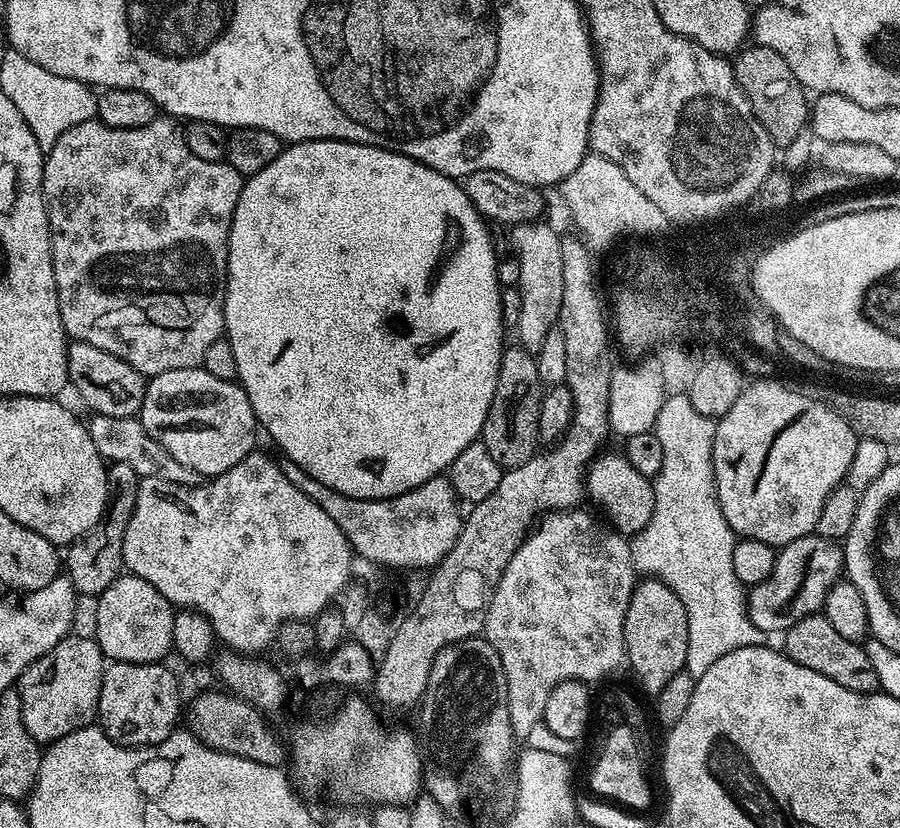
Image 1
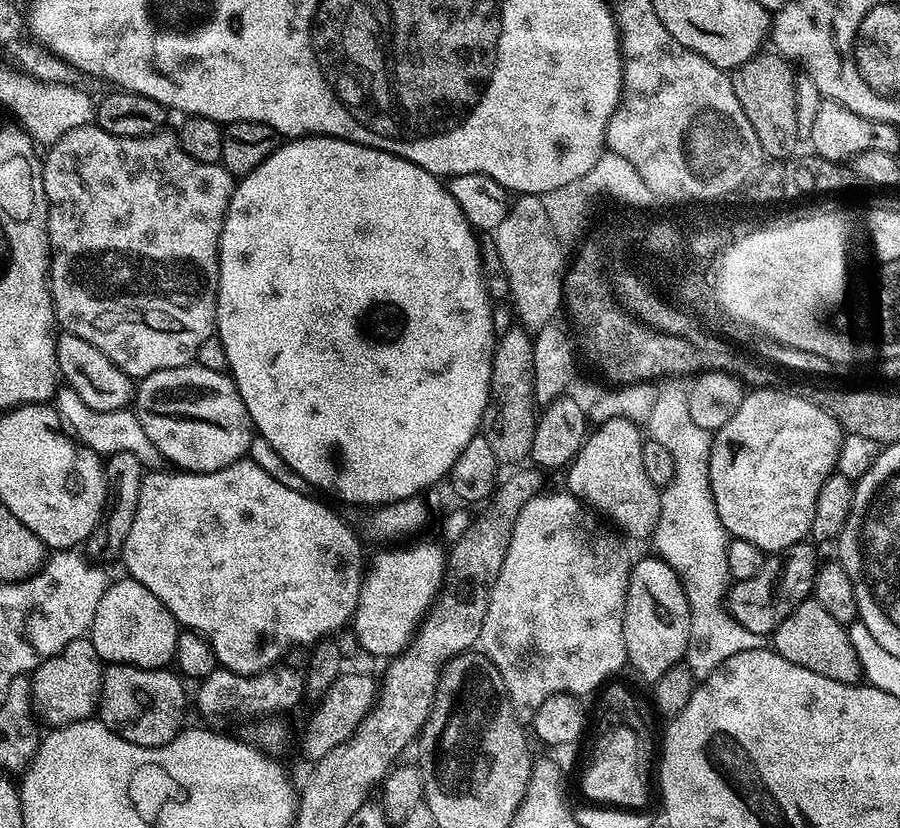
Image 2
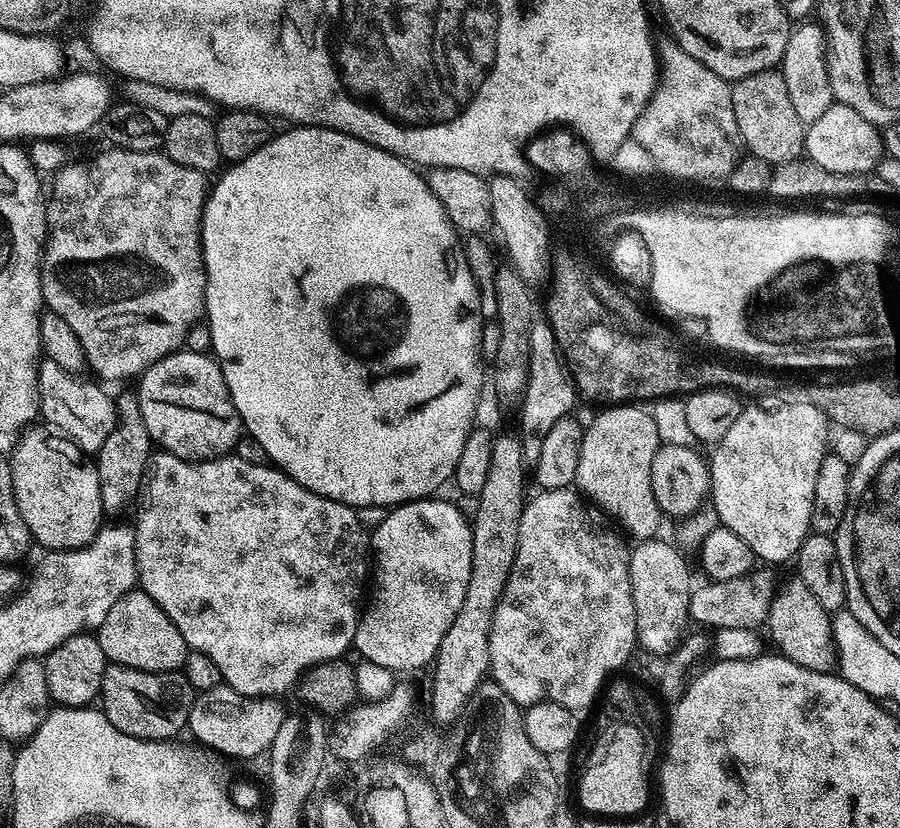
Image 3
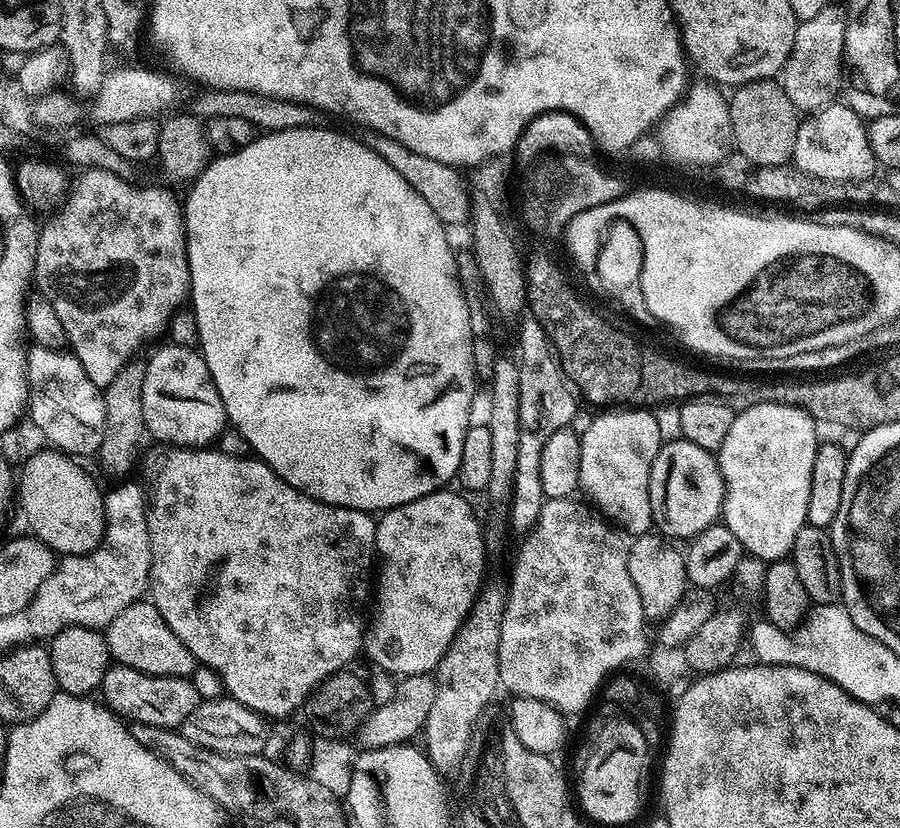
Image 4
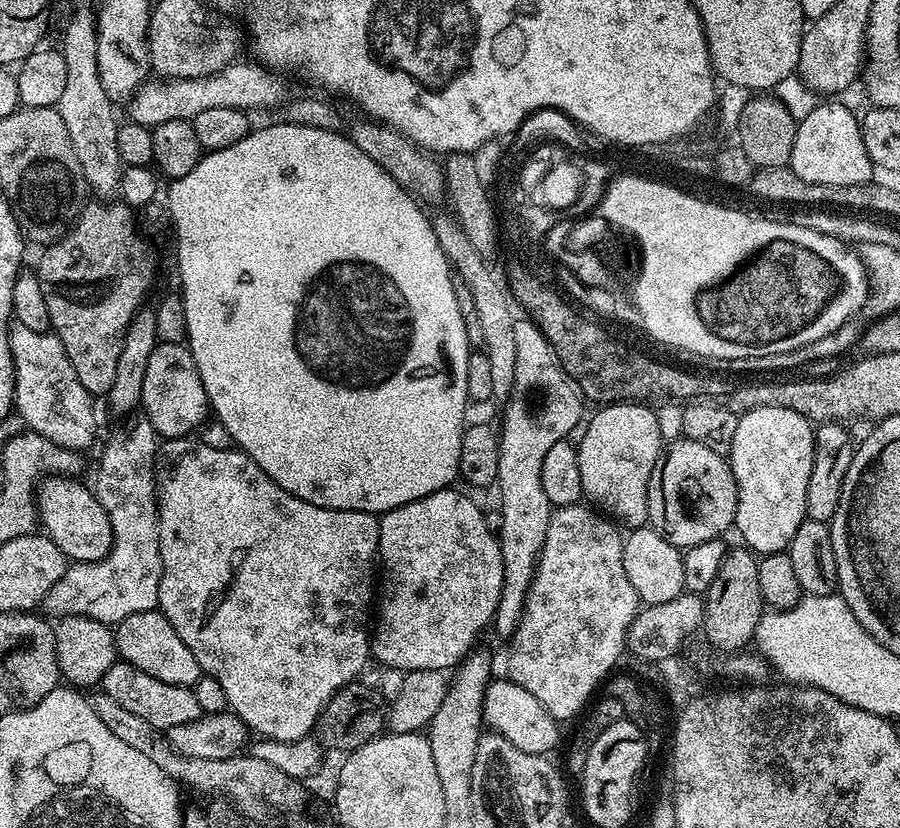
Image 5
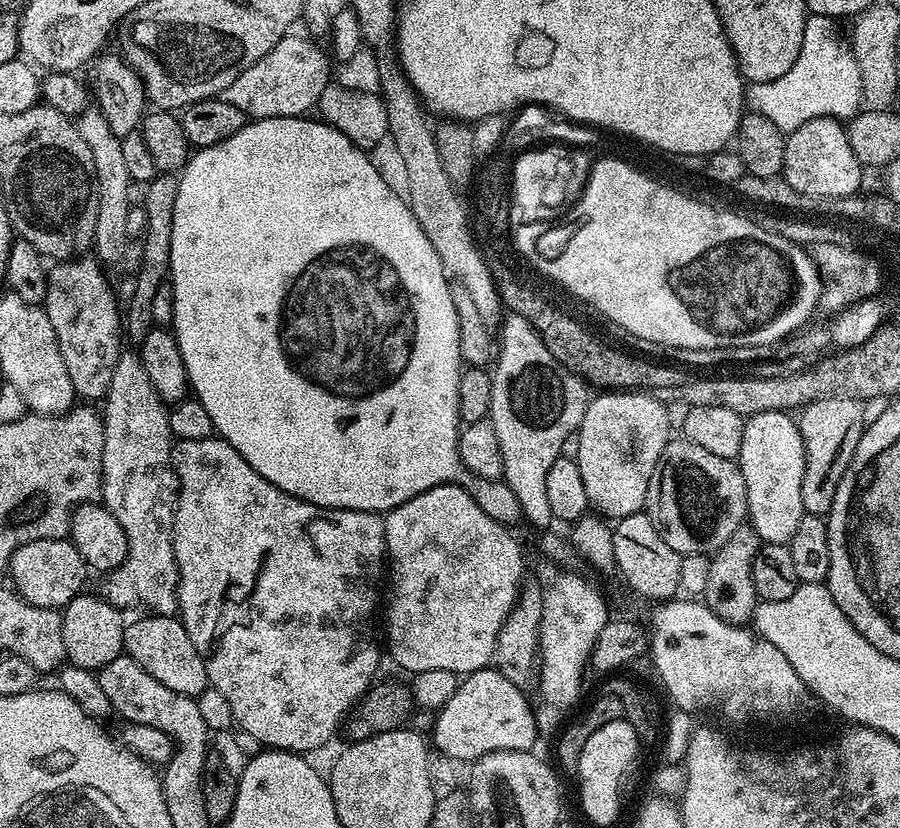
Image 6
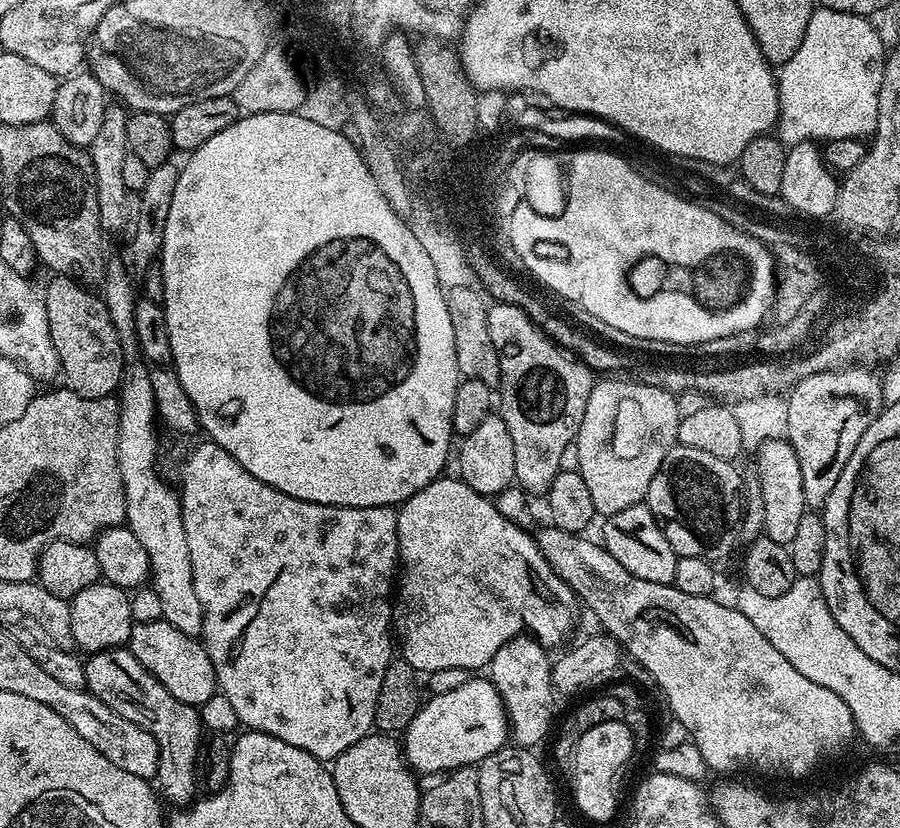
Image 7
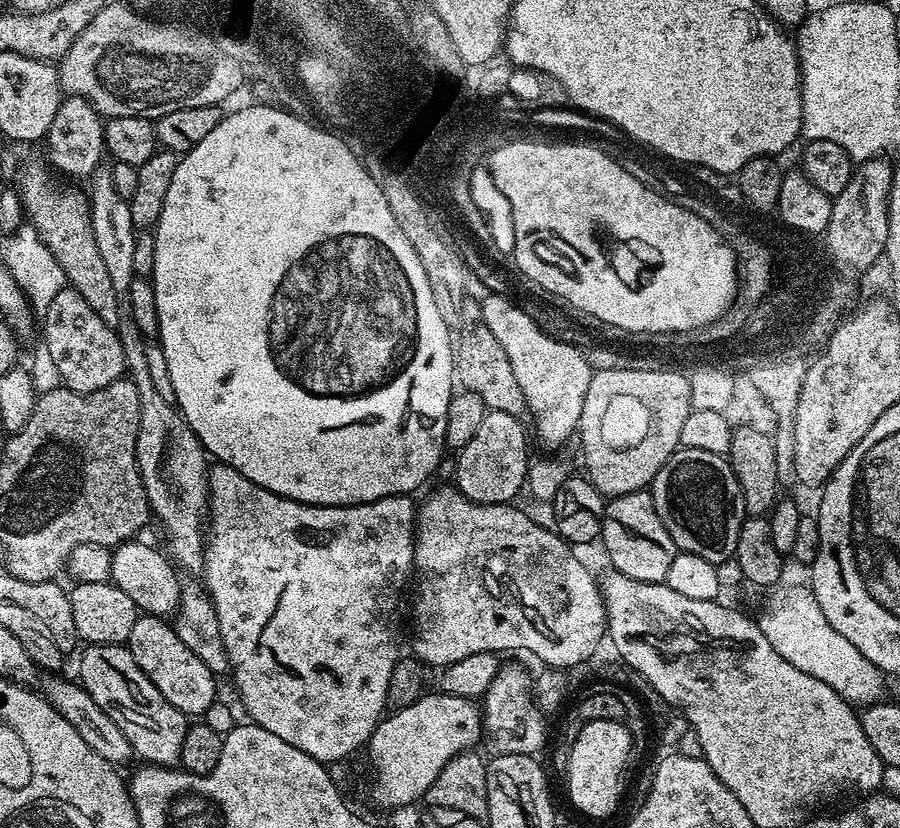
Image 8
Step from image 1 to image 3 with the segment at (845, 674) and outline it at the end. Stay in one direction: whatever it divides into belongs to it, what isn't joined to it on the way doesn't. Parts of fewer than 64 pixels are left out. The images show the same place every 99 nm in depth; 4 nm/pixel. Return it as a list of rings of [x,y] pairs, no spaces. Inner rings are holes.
[[[792,578],[773,597],[768,611],[766,629],[776,643],[775,651],[790,662],[811,672],[832,672],[837,667],[836,646],[832,641],[832,616],[822,610],[822,605],[800,579]]]

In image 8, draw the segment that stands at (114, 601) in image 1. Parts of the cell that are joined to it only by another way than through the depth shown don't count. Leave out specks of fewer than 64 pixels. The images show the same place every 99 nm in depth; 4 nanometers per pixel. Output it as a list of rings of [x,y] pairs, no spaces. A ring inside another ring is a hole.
[[[147,614],[137,615],[126,646],[130,654],[134,654],[134,662],[142,666],[142,674],[146,674],[146,678],[158,686],[158,694],[162,694],[170,706],[185,716],[203,717],[204,711],[211,704],[217,703],[217,677],[212,675],[206,662],[202,662],[202,658],[198,658],[198,654],[194,654],[194,650],[190,650],[182,638],[178,638],[175,627],[167,619]]]

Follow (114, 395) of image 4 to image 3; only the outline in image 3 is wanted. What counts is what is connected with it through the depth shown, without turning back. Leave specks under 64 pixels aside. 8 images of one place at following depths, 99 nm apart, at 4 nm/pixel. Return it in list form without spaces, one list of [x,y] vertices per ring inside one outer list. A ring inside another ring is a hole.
[[[128,392],[115,397],[116,429],[102,442],[100,451],[95,453],[94,463],[98,470],[98,482],[102,490],[102,506],[105,513],[124,512],[140,495],[140,484],[144,481],[144,471],[152,459],[154,441],[142,422],[139,399]],[[132,500],[132,501],[131,501]]]

